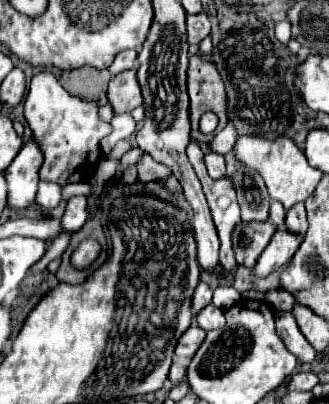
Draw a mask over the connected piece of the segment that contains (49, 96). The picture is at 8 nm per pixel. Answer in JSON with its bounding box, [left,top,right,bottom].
[25,71,111,187]

